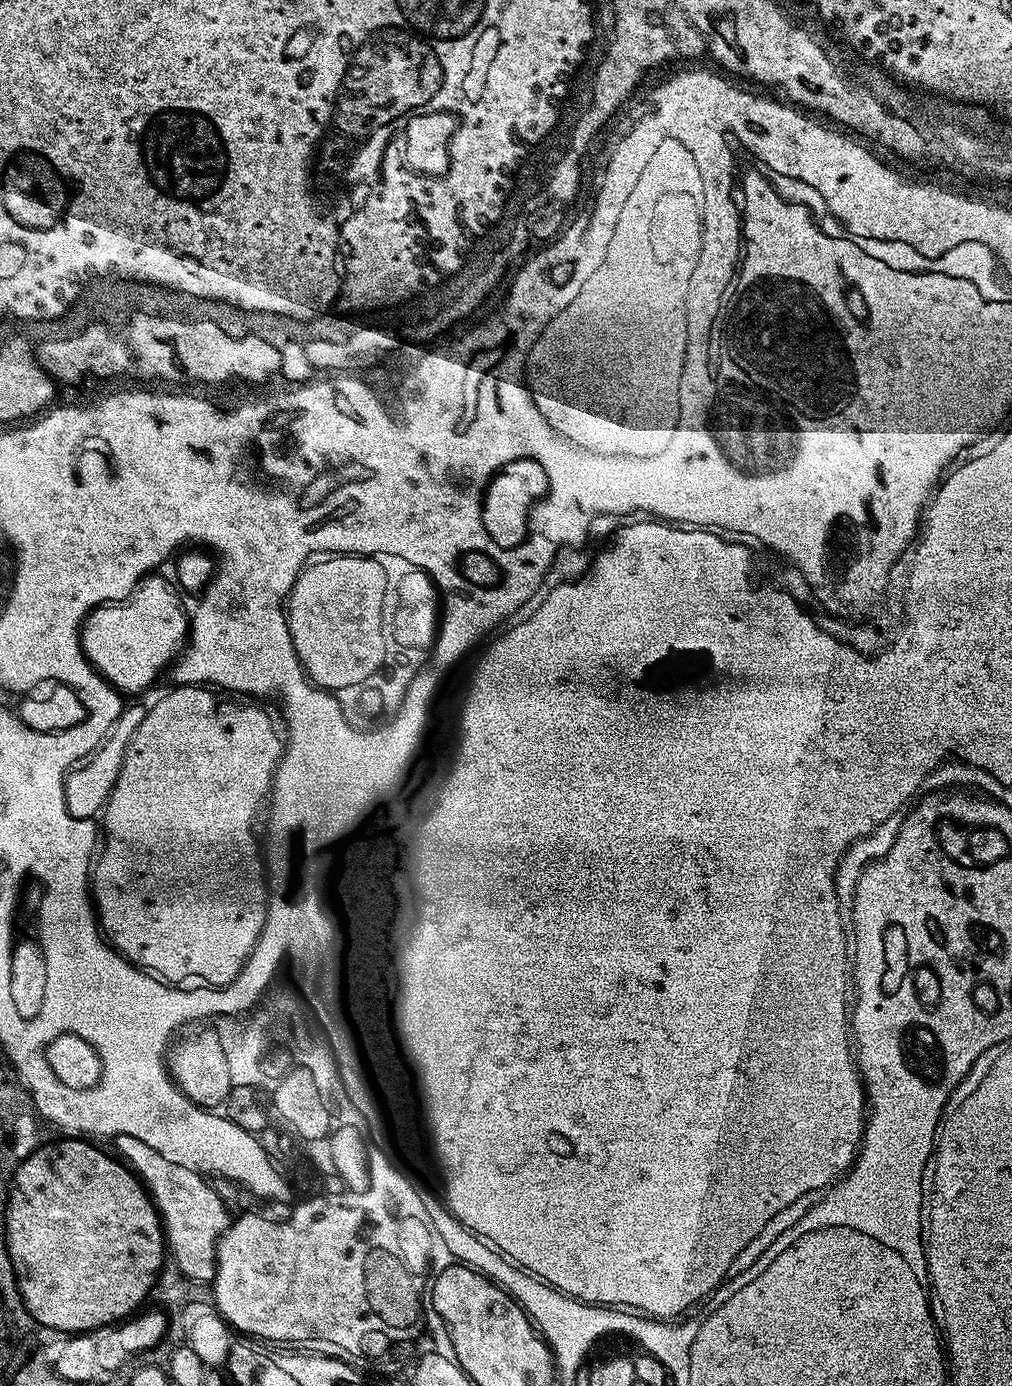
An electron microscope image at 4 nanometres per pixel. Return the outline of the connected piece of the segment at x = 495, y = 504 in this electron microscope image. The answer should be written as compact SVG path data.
M515 460L506 466L488 481L487 488L482 493L482 507L480 513L484 519L486 530L490 538L500 542L503 536L518 536L528 538L528 512L532 508L532 502L544 494L550 492L550 506L556 503L556 476L550 474L550 466L537 460Z

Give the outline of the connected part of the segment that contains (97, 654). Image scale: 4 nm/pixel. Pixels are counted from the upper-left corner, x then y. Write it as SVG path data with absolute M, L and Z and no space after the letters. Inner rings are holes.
M153 570L138 574L130 588L119 596L107 596L91 604L76 623L77 651L82 652L84 668L121 699L151 691L150 700L159 700L162 692L155 687L167 681L167 672L190 636L190 616L187 611L184 613L181 593L162 573Z

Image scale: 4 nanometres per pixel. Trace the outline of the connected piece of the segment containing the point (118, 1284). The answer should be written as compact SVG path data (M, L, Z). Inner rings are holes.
M63 1144L49 1149L43 1148L35 1152L31 1160L24 1161L24 1165L18 1169L18 1176L11 1181L6 1199L8 1214L11 1217L9 1232L12 1236L12 1256L16 1256L16 1274L21 1296L37 1325L56 1324L52 1331L56 1334L77 1334L115 1325L117 1322L128 1320L141 1307L139 1304L147 1298L148 1291L154 1286L157 1287L166 1264L166 1237L163 1227L156 1221L154 1210L128 1208L128 1204L124 1204L124 1196L128 1196L128 1180L132 1180L132 1176L128 1176L124 1168L116 1168L112 1160L104 1160L100 1152L91 1152L84 1144Z

